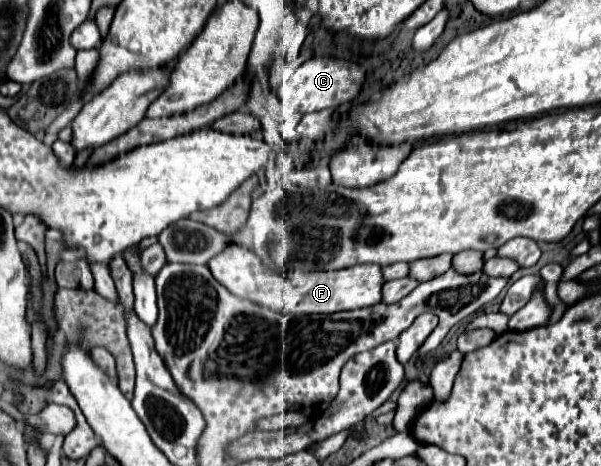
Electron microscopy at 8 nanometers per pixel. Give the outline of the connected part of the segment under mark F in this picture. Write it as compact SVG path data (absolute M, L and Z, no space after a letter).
M237 244L227 246L207 264L213 276L235 296L261 304L281 314L333 314L341 310L357 310L381 302L383 268L377 264L357 264L335 272L293 272L293 282L269 270L253 252Z

